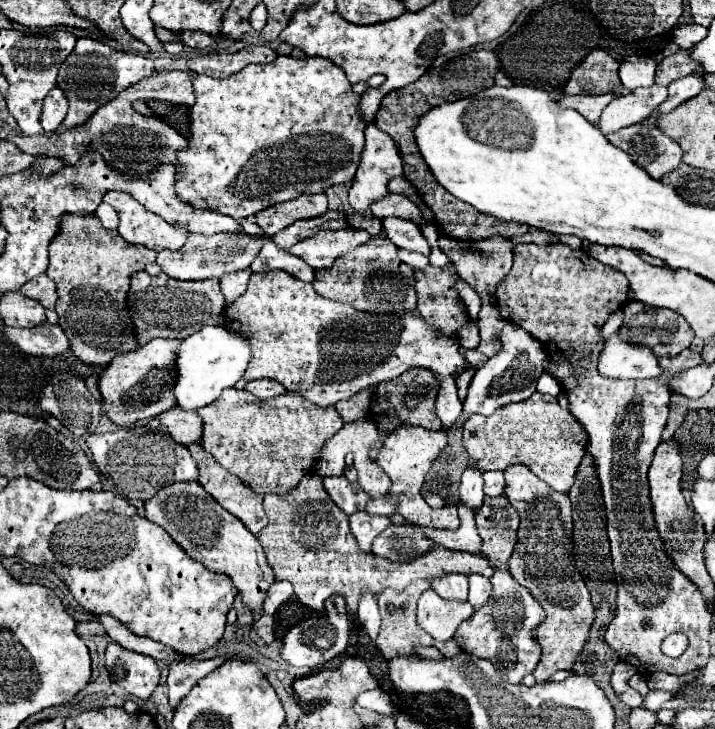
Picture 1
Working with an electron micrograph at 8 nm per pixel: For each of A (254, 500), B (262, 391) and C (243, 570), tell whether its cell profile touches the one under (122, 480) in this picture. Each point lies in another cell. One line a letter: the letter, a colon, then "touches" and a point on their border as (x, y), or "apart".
A: touches (194, 461)
B: apart
C: touches (167, 485)

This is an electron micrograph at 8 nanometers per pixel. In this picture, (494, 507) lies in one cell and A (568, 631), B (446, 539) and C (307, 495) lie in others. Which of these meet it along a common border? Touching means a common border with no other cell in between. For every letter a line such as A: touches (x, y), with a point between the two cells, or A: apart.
A: touches (517, 526)
B: touches (478, 534)
C: touches (485, 557)

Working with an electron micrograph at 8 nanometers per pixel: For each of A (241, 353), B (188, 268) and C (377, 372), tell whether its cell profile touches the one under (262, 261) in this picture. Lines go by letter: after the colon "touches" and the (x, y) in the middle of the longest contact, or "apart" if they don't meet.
A: apart
B: touches (257, 254)
C: touches (286, 272)

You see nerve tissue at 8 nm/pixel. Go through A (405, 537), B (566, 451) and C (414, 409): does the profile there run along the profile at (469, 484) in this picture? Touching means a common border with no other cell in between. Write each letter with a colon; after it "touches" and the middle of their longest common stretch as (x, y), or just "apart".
A: apart
B: touches (476, 467)
C: apart

